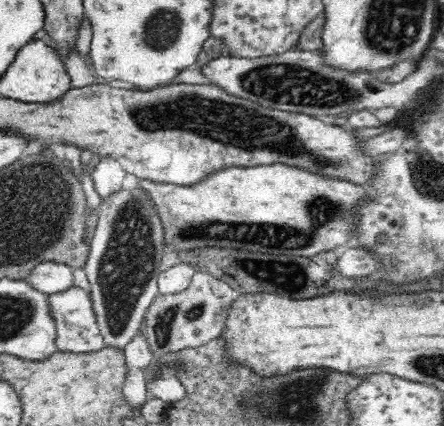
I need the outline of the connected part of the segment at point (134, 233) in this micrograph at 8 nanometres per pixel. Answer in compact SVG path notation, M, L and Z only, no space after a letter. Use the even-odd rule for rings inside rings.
M123 187L102 198L98 216L84 268L105 344L124 348L143 324L150 304L160 293L157 276L166 269L162 265L166 232L151 194L141 187L134 191Z

